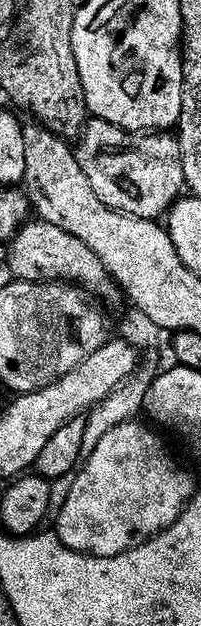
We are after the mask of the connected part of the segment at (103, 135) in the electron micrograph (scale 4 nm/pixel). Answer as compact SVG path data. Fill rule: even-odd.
M92 117L75 152L82 173L86 173L86 181L90 181L90 189L94 189L100 200L115 211L156 221L167 216L177 199L185 194L182 149L175 134L123 131Z

